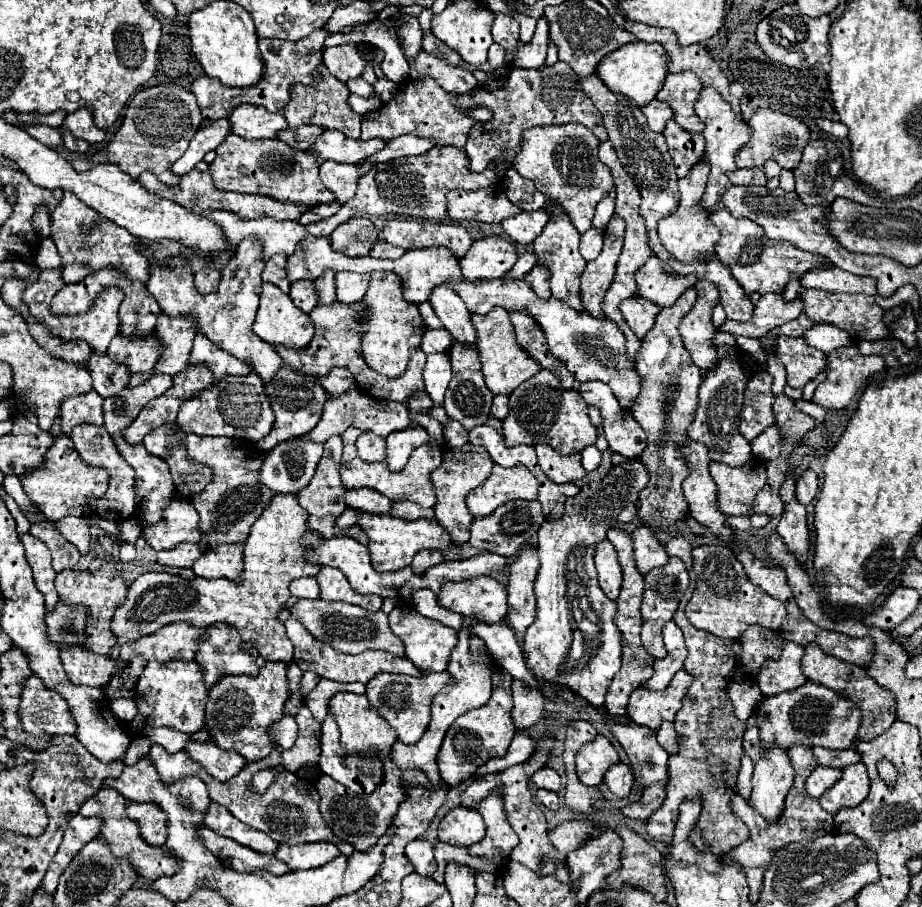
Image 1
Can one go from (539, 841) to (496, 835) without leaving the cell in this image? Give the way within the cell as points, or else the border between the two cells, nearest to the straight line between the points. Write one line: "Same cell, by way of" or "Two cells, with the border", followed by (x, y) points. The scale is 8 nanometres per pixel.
Two cells, with the border (504, 797), (504, 812), (507, 814), (507, 819), (513, 831), (515, 831), (519, 838), (518, 845), (510, 854), (510, 861)

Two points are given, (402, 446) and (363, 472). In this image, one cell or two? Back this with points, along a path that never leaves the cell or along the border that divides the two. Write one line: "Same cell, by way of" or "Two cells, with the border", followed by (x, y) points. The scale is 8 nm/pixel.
Two cells, with the border (384, 461), (387, 462), (389, 471), (396, 473), (401, 471), (403, 467), (406, 467), (411, 453), (417, 447), (428, 444)

